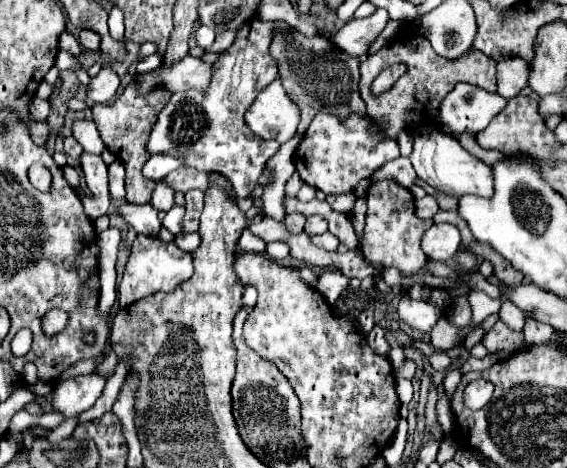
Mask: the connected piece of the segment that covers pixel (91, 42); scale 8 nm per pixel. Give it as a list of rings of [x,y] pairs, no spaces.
[[[81,31],[79,33],[79,43],[81,43],[81,47],[85,51],[97,53],[99,51],[99,45],[101,45],[101,37],[95,31]]]

